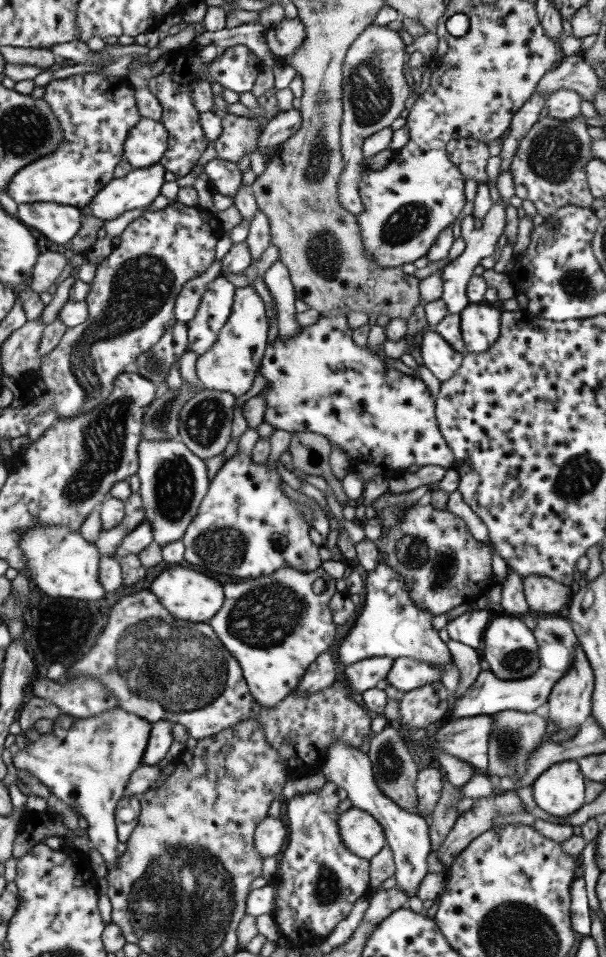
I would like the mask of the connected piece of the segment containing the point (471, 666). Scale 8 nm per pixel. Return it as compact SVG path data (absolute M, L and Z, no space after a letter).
M451 639L445 644L452 663L457 668L457 672L459 672L459 683L455 687L455 694L453 694L454 698L459 698L475 682L475 678L481 671L479 667L480 651Z

